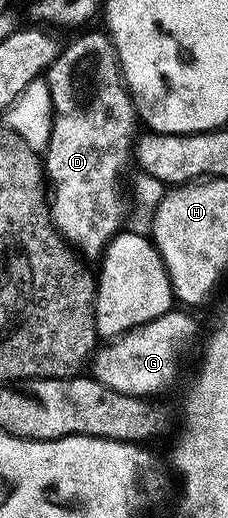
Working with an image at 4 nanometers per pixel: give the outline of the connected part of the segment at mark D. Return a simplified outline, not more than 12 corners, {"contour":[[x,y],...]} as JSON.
{"contour":[[105,32],[48,70],[54,228],[98,259],[124,229],[140,118]]}

